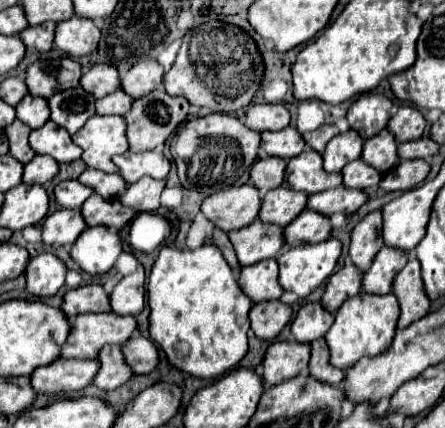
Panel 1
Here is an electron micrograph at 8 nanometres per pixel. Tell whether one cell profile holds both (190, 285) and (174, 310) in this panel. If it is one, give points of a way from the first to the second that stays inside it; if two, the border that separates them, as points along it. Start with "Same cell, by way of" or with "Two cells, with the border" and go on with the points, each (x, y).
Same cell, by way of (176, 294)

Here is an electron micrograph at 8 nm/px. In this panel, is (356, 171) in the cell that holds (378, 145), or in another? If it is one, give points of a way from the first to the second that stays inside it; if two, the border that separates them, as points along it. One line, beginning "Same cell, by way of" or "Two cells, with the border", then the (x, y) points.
Two cells, with the border (361, 157), (361, 160), (363, 160), (364, 163), (369, 164), (369, 166), (372, 166), (373, 168), (375, 168), (376, 171), (379, 171), (383, 174)

